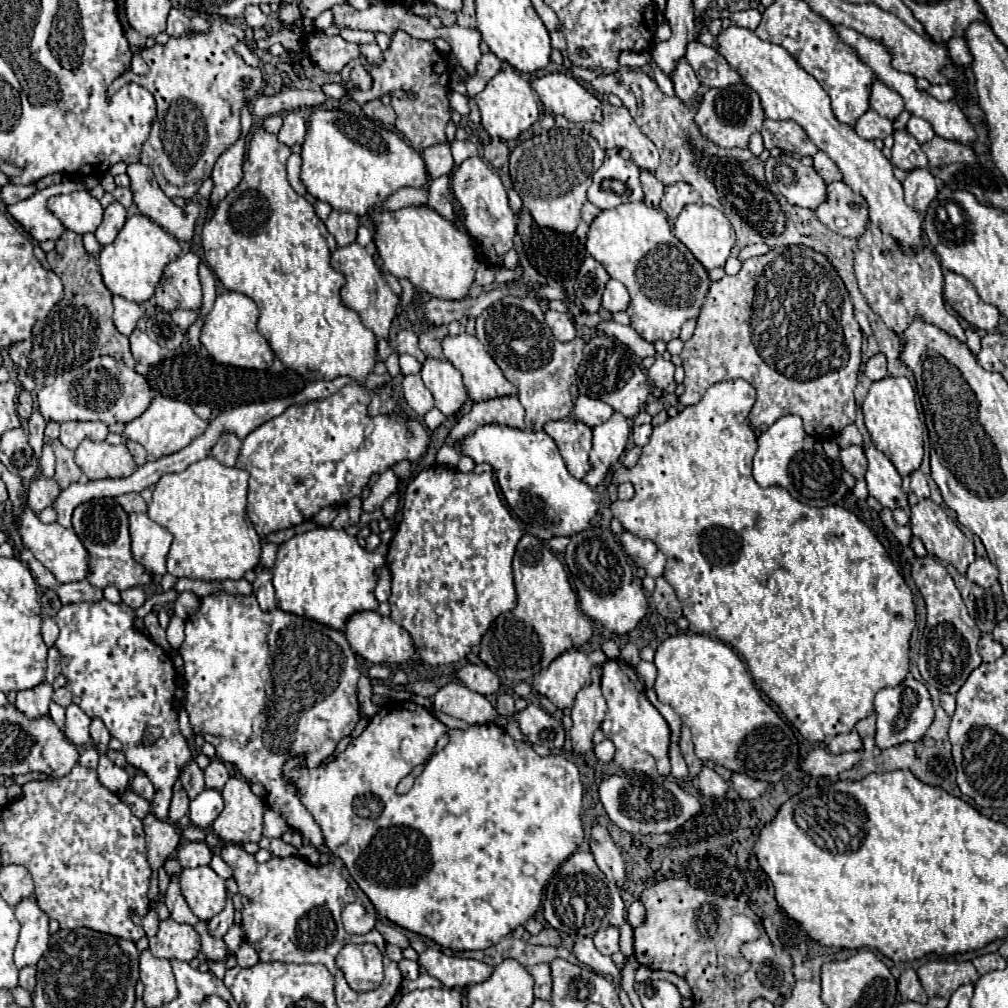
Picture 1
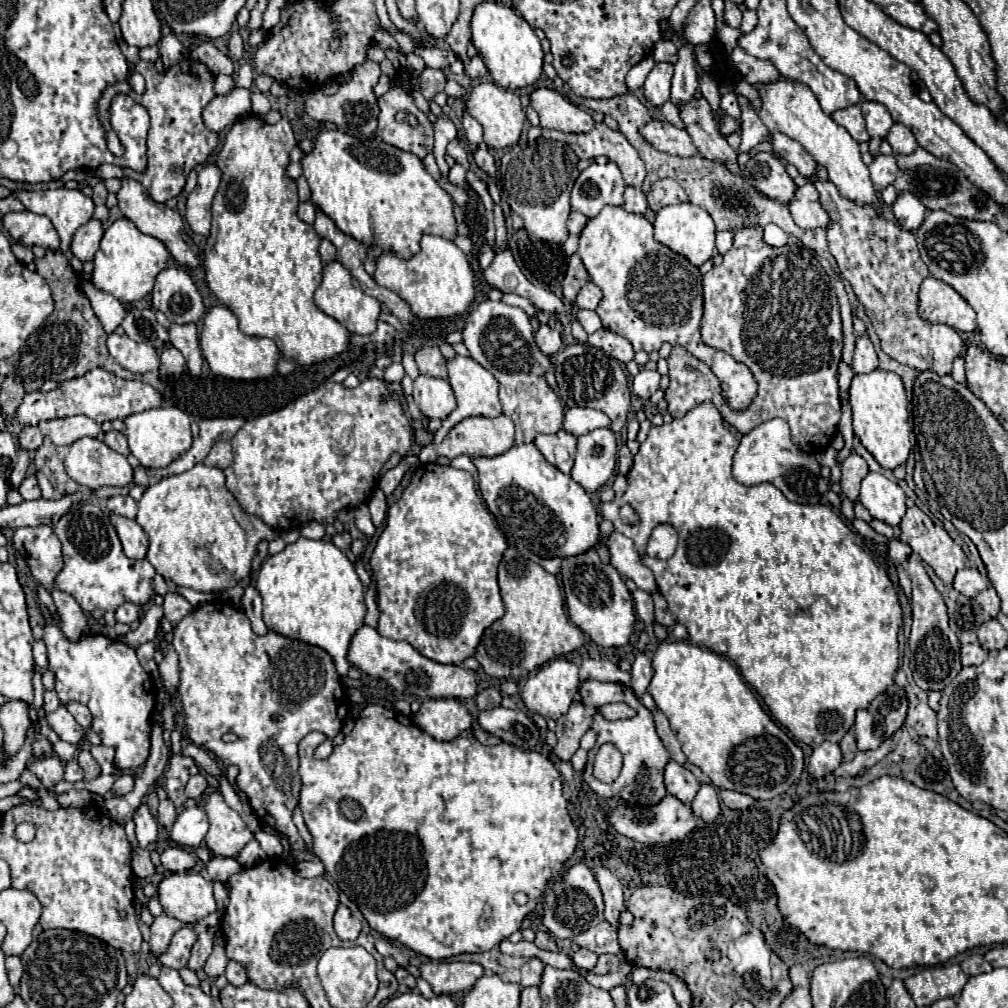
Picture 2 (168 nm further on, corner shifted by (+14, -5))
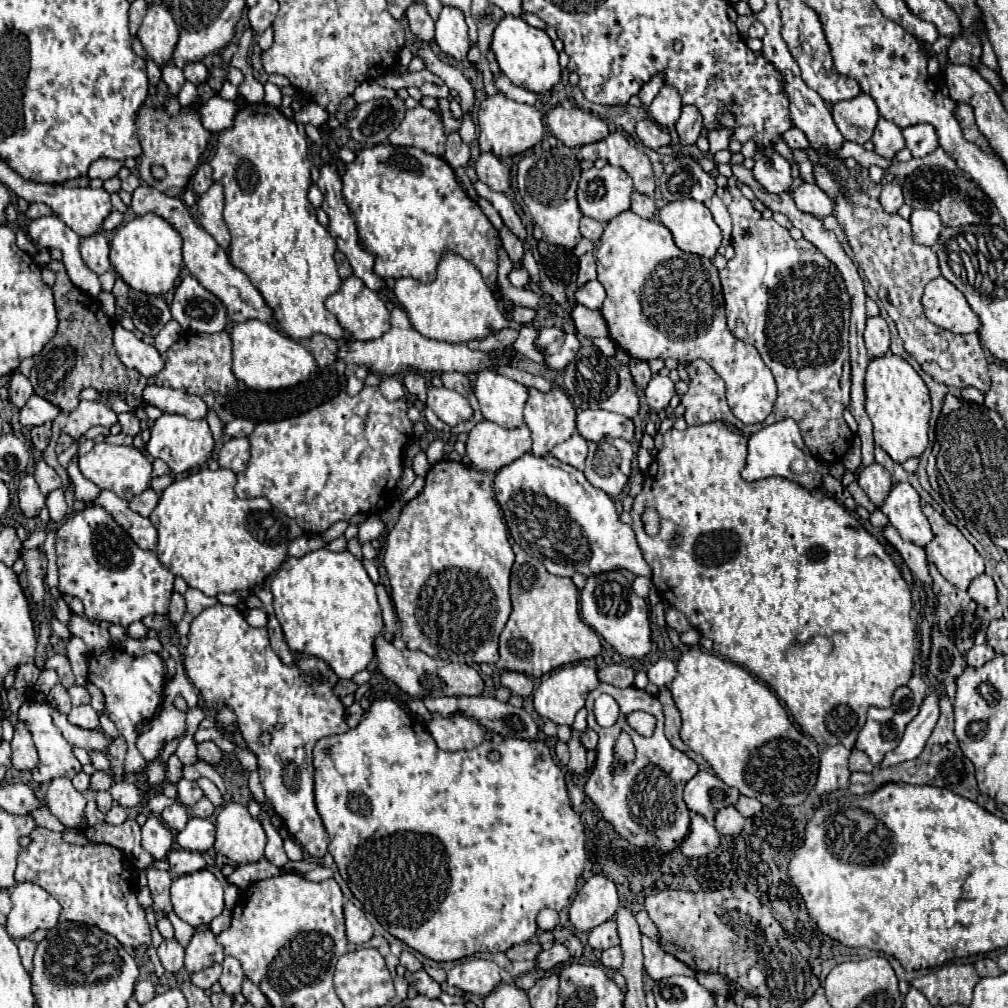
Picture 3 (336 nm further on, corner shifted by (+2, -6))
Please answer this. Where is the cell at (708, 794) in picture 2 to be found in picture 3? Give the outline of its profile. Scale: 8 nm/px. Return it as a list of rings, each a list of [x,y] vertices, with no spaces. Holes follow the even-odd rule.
[[[732,805],[722,807],[714,815],[714,827],[718,829],[720,835],[738,835],[742,831],[742,825],[744,825],[744,817]]]

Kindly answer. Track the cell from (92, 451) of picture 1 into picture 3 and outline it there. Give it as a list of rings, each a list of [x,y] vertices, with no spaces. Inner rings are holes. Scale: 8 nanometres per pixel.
[[[96,443],[94,449],[78,459],[80,471],[86,479],[96,483],[100,489],[110,489],[122,499],[132,499],[134,495],[142,493],[148,489],[150,479],[152,479],[152,463],[134,447],[126,445],[112,445],[112,443]]]

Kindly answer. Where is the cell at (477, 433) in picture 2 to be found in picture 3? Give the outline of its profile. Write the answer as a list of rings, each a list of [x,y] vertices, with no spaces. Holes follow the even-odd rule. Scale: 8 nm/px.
[[[480,421],[468,433],[466,455],[476,471],[496,473],[500,467],[528,453],[530,445],[532,439],[526,425],[504,429],[492,421]]]

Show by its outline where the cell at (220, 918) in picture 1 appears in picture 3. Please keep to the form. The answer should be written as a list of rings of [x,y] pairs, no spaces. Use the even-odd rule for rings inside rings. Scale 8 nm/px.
[[[212,965],[212,967],[206,967],[204,971],[192,973],[192,975],[190,975],[190,981],[192,981],[196,987],[200,987],[200,989],[210,989],[210,987],[218,981],[220,973],[222,973],[222,967],[220,967],[220,965]]]

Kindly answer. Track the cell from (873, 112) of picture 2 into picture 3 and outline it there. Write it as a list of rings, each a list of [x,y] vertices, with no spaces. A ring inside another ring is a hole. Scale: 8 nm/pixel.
[[[880,117],[876,131],[874,131],[874,137],[872,137],[872,143],[874,143],[874,153],[888,157],[888,159],[894,159],[894,155],[904,147],[902,129],[896,123]]]

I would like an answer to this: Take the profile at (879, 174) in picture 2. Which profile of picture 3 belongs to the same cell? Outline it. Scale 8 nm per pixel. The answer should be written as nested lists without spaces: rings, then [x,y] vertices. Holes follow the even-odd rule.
[[[894,177],[892,181],[886,181],[882,185],[880,203],[882,203],[884,211],[888,211],[888,213],[896,213],[900,209],[900,205],[904,203],[904,197],[902,197],[902,183],[898,177]]]

